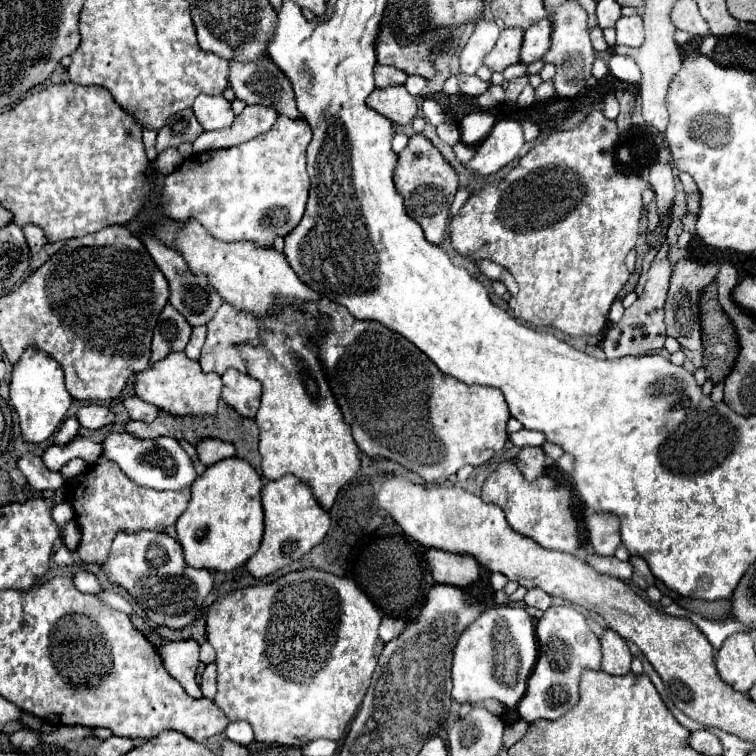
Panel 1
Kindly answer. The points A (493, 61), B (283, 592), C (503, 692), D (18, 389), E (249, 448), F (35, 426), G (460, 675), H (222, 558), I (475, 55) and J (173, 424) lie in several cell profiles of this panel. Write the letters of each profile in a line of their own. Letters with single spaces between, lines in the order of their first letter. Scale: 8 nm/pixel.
A
B
C G
D F
E J
H
I

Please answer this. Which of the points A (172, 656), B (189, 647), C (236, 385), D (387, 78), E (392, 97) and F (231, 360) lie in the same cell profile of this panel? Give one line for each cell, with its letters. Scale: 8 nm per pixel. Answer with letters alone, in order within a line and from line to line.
A B
C
D
E
F

